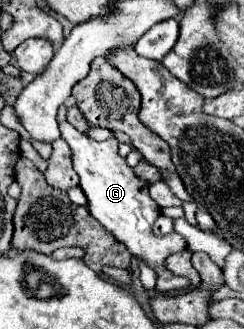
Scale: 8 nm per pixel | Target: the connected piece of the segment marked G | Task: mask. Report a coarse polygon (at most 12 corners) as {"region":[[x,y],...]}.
{"region":[[60,122],[90,214],[158,274],[156,288],[188,278],[164,268],[186,248],[156,236],[160,214],[146,182],[118,154]]}

